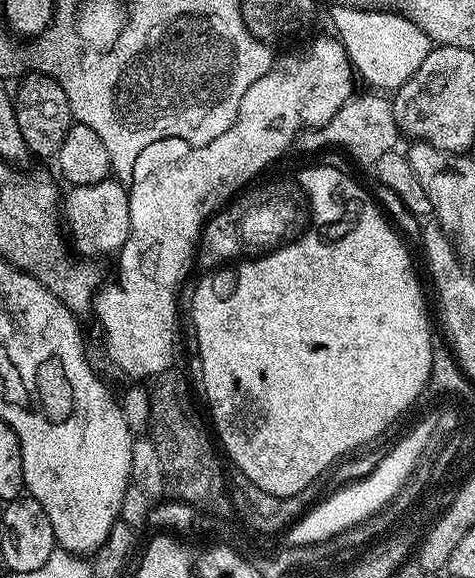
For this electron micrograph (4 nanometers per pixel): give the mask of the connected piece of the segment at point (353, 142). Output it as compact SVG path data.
M379 92L356 93L348 102L337 108L337 116L323 126L304 130L297 139L297 146L303 150L319 150L322 146L344 146L361 165L374 167L385 152L396 149L401 135L391 107L392 99Z

